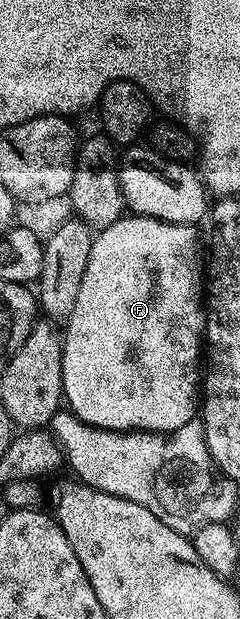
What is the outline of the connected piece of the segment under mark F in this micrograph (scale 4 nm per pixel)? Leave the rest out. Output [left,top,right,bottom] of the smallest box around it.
[61,214,205,433]

